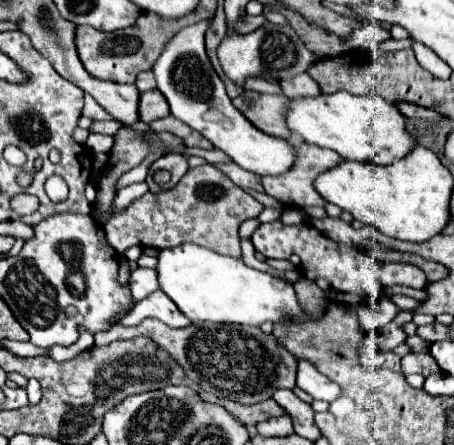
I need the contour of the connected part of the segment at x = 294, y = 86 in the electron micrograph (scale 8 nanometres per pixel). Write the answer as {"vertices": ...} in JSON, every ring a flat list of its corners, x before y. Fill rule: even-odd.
{"vertices":[[300,73,296,77,280,81,282,93,286,97,308,97,308,95,320,95,320,89,316,81,308,73]]}

